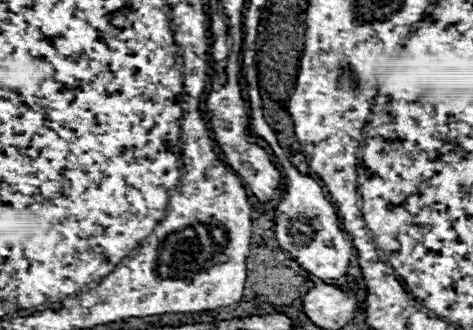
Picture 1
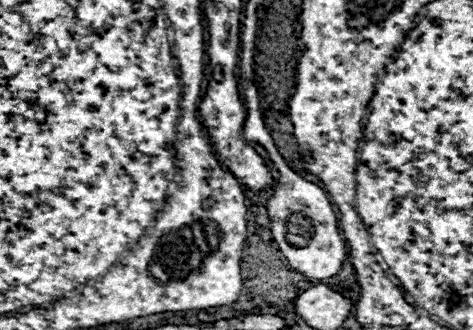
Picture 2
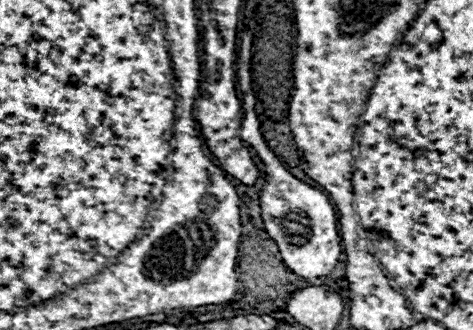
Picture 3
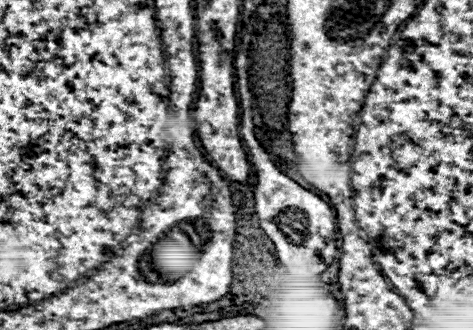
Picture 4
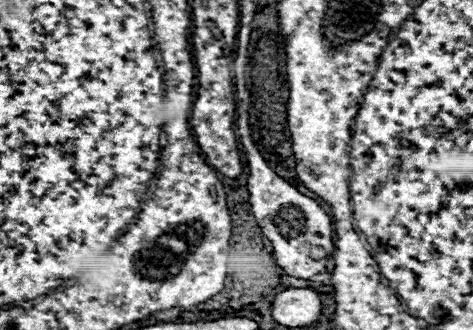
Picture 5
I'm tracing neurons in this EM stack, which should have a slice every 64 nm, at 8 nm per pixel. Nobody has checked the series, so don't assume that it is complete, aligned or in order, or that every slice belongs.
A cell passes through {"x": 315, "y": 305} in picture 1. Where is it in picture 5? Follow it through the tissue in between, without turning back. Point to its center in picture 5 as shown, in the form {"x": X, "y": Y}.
{"x": 294, "y": 308}

